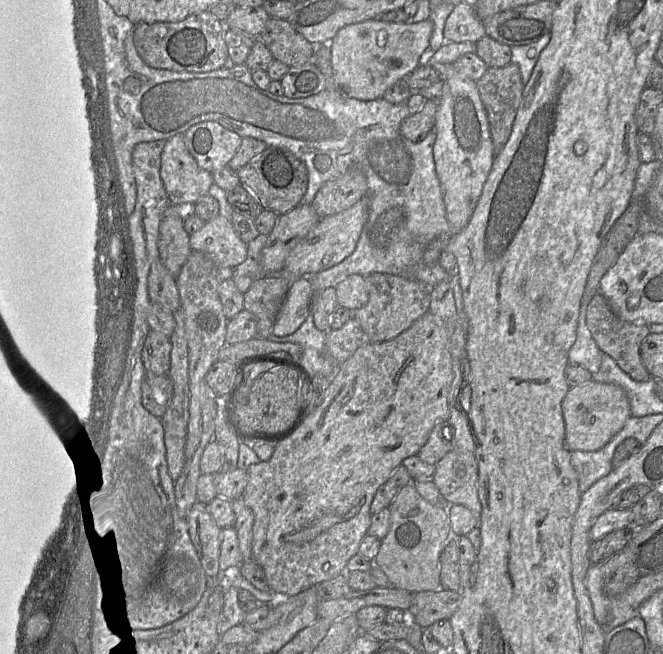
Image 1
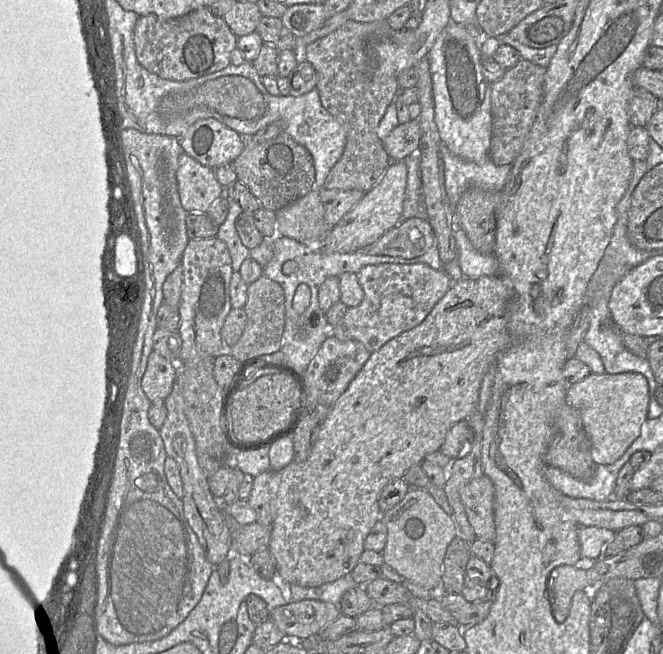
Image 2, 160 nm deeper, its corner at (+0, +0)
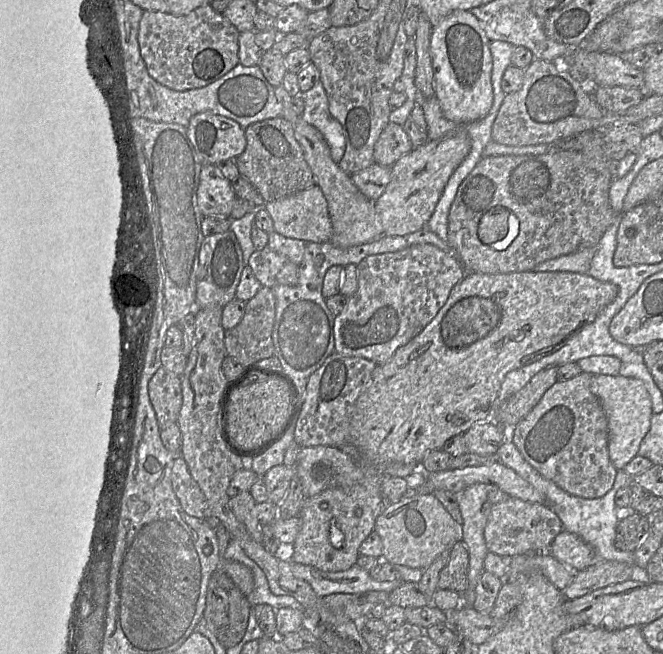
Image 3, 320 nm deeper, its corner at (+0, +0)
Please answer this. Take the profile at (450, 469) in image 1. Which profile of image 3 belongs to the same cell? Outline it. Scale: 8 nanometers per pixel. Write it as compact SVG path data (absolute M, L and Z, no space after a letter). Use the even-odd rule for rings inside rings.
M509 496L492 505L484 538L489 552L503 558L512 558L517 555L548 553L550 545L563 530L562 522L548 505Z

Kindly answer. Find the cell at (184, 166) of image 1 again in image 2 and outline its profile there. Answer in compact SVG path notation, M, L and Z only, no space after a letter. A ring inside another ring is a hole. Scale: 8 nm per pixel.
M184 153L179 161L177 181L182 205L188 213L206 213L210 206L225 195L225 188L218 182L215 170L201 165Z

